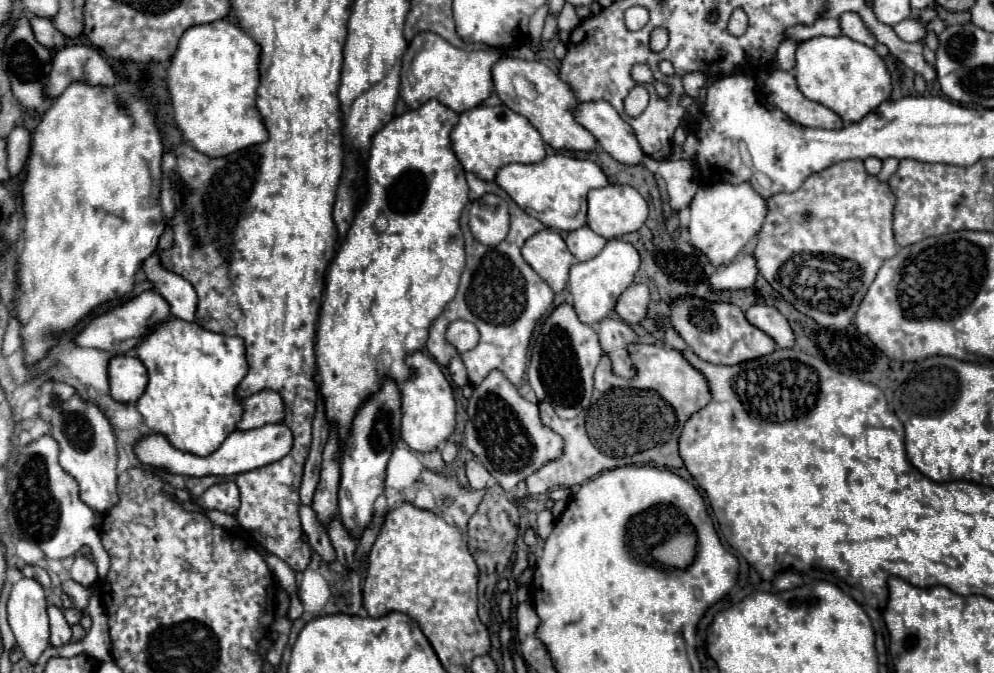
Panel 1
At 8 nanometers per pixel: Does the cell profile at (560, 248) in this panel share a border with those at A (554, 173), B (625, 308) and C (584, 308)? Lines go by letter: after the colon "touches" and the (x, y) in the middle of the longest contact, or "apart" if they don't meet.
A: touches (555, 230)
B: apart
C: touches (568, 273)

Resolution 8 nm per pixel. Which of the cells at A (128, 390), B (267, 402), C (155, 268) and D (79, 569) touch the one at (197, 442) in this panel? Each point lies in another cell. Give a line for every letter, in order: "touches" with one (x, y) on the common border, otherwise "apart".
A: touches (147, 378)
B: touches (241, 413)
C: touches (182, 319)
D: apart

